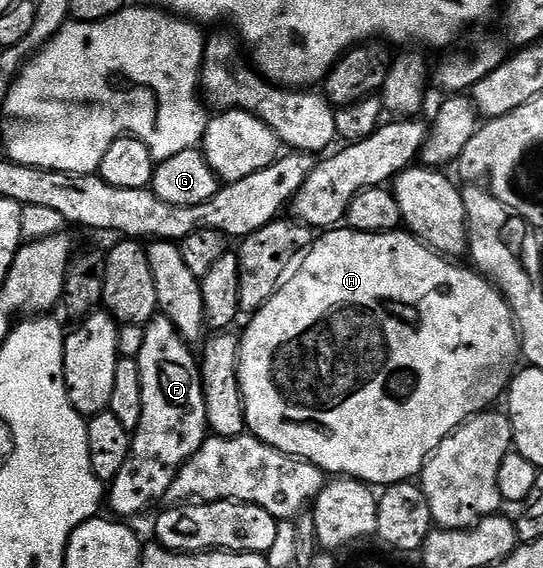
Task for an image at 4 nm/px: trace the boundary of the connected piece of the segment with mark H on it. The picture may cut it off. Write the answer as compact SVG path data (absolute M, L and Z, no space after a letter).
M338 226L322 231L302 255L296 271L258 312L252 313L250 320L253 321L246 326L245 333L240 333L237 381L241 387L241 405L245 408L246 429L267 446L288 456L298 456L337 478L364 480L370 486L388 486L420 477L421 469L443 438L472 416L492 409L500 396L502 399L519 364L519 333L508 302L492 280L472 267L460 268L457 264L460 263L433 251L405 230L357 232L348 226Z

